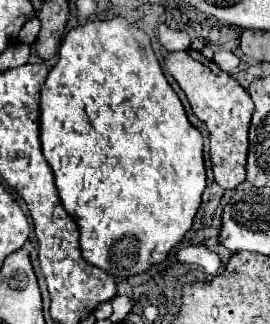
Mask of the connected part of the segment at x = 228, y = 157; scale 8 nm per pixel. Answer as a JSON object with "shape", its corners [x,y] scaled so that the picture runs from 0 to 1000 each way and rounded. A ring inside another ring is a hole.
{"shape":[[[733,154],[622,160],[607,179],[615,216],[681,278],[711,346],[763,383],[778,420],[778,500],[793,562],[830,580],[874,580],[911,549],[911,463],[919,463],[919,395],[941,352],[941,315],[926,290],[785,185],[763,185]]]}

